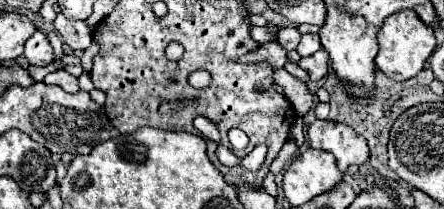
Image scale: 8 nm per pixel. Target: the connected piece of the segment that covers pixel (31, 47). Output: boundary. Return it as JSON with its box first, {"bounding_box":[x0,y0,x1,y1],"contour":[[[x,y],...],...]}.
{"bounding_box":[25,32,53,66],"contour":[[[35,32],[27,42],[25,42],[25,56],[29,64],[35,66],[49,66],[53,62],[53,48],[43,32]]]}

